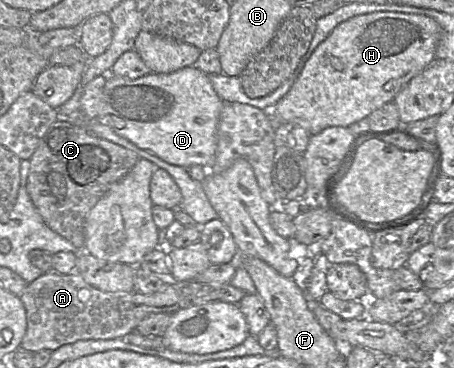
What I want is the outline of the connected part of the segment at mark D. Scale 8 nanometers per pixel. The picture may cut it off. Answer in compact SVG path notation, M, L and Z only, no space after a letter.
M187 66L171 73L149 73L137 79L106 75L102 93L102 118L99 120L139 148L164 161L182 167L201 165L208 170L215 160L219 116L224 101L215 92L208 74Z

